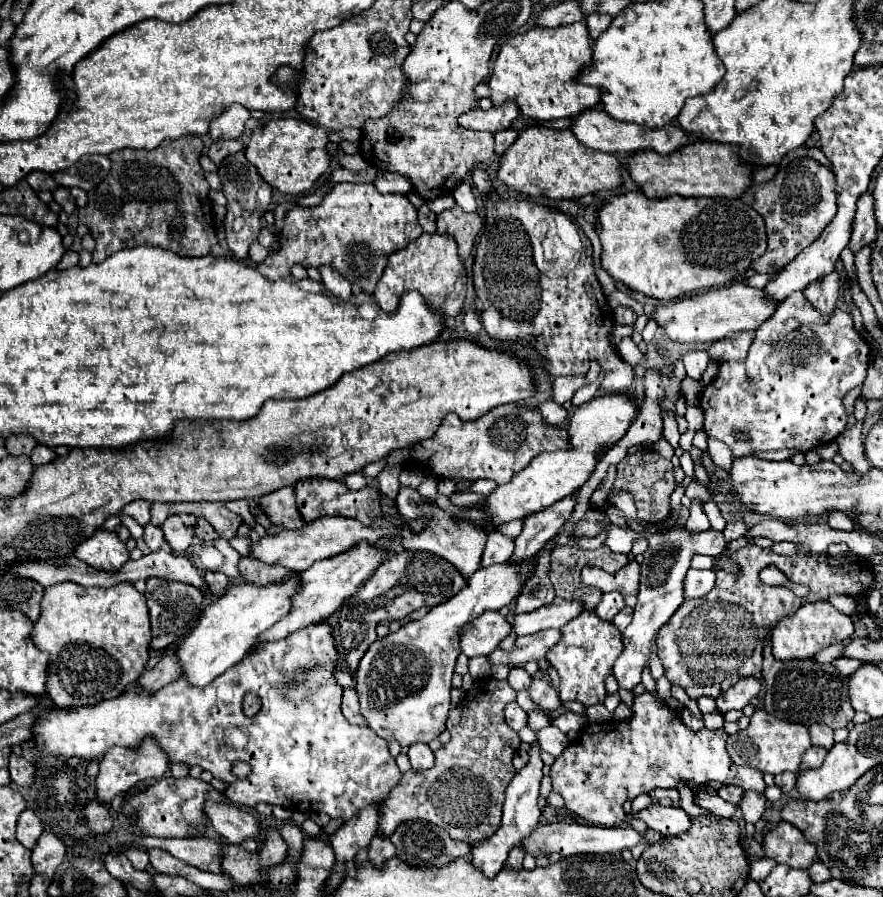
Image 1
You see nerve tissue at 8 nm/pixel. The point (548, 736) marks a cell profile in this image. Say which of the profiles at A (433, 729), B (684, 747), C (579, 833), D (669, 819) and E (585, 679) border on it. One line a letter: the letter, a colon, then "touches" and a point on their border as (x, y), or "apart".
A: apart
B: touches (563, 750)
C: apart
D: apart
E: apart

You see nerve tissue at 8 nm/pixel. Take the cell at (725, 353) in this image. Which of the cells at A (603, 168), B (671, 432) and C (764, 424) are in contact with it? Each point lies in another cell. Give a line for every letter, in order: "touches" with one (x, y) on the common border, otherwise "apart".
A: apart
B: apart
C: touches (745, 357)

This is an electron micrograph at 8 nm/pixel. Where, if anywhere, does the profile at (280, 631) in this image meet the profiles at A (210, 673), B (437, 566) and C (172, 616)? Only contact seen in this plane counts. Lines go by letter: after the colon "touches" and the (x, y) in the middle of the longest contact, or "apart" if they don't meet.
A: touches (280, 618)
B: touches (361, 585)
C: apart

